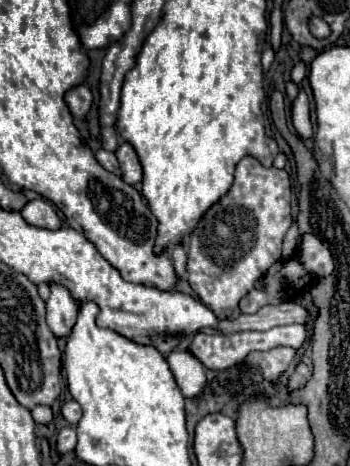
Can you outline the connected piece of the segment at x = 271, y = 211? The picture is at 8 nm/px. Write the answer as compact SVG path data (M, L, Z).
M245 156L237 164L229 194L209 208L189 236L187 282L219 320L229 318L239 306L239 300L281 258L283 236L291 222L289 174L285 170L265 168L255 158Z

